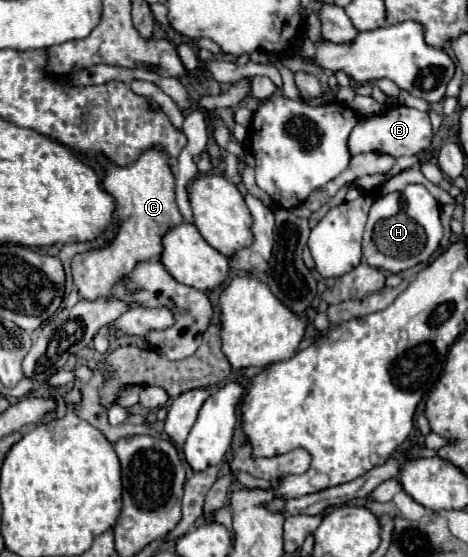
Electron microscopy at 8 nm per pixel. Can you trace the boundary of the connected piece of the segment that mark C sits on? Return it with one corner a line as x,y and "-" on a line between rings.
159,147
145,149
139,159
127,167
109,163
101,187
117,203
115,217
119,221
119,229
109,245
73,257
73,281
83,299
111,299
113,285
131,273
137,263
159,259
161,237
169,227
183,223
175,203
175,175
169,165
169,155

